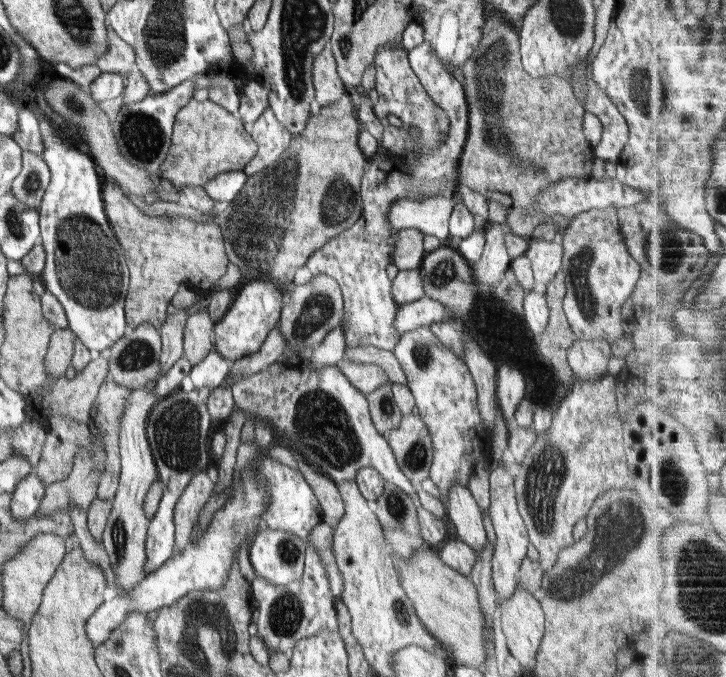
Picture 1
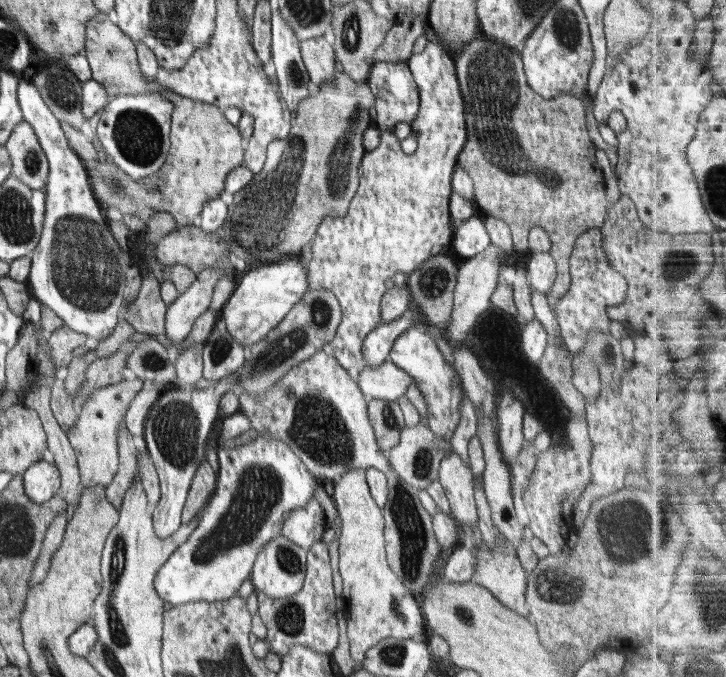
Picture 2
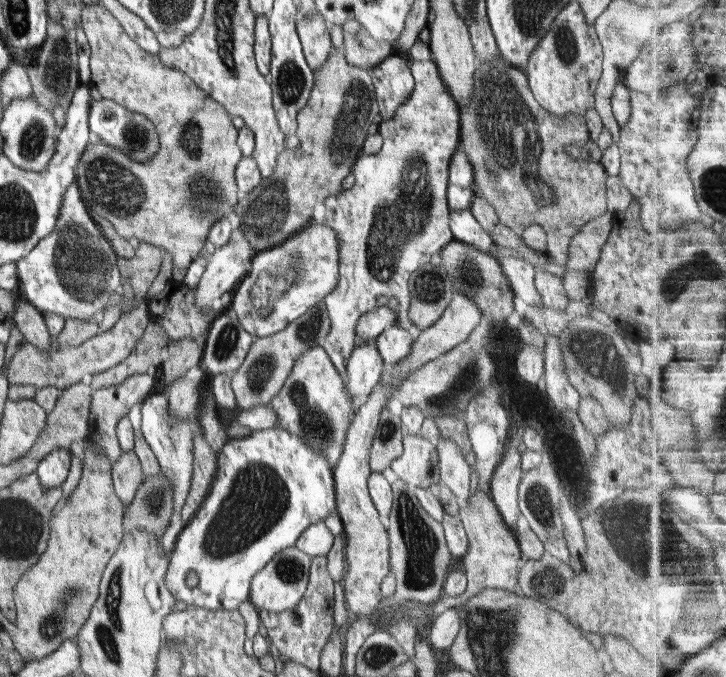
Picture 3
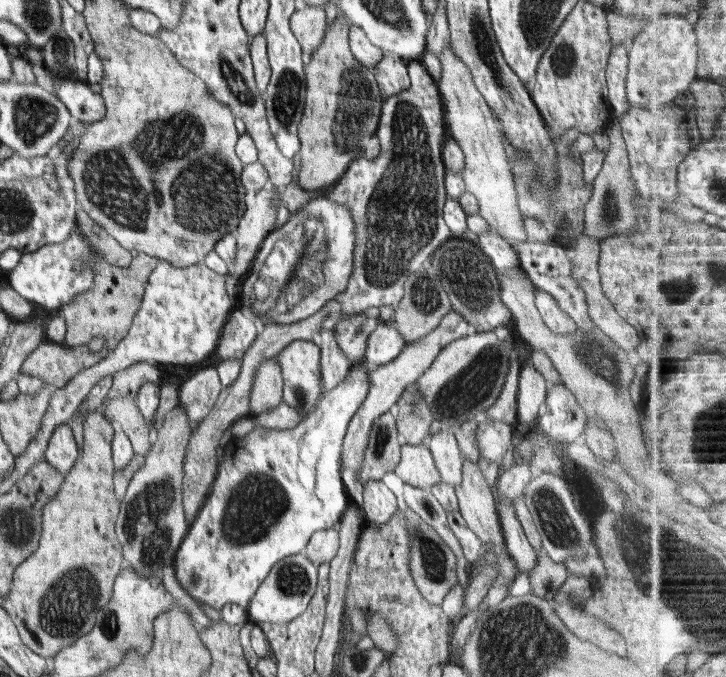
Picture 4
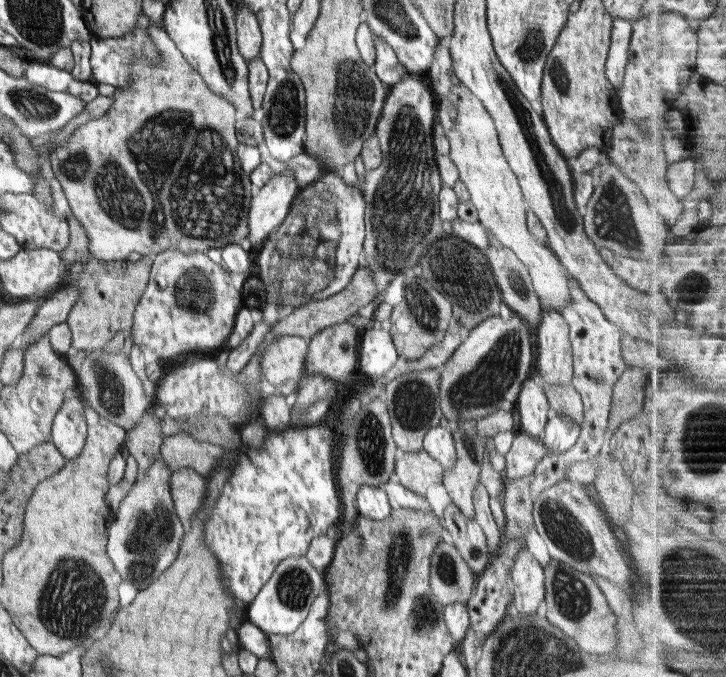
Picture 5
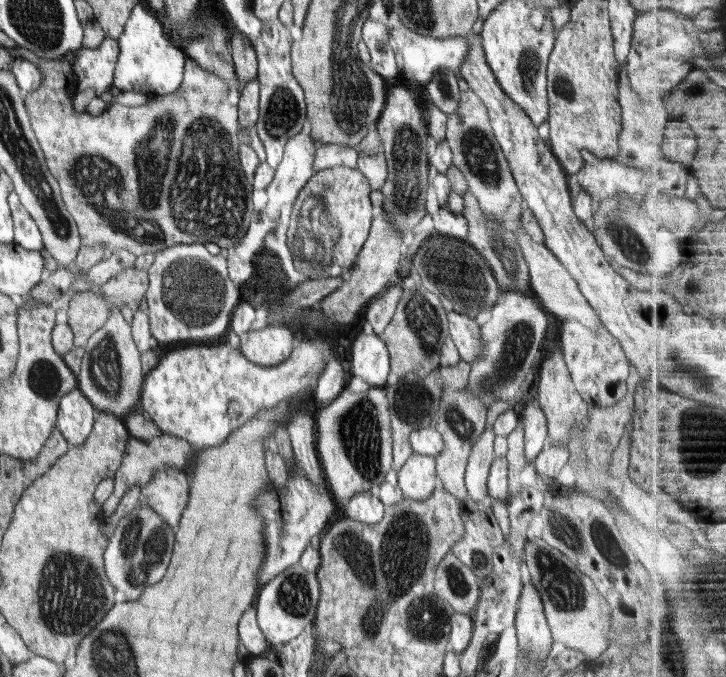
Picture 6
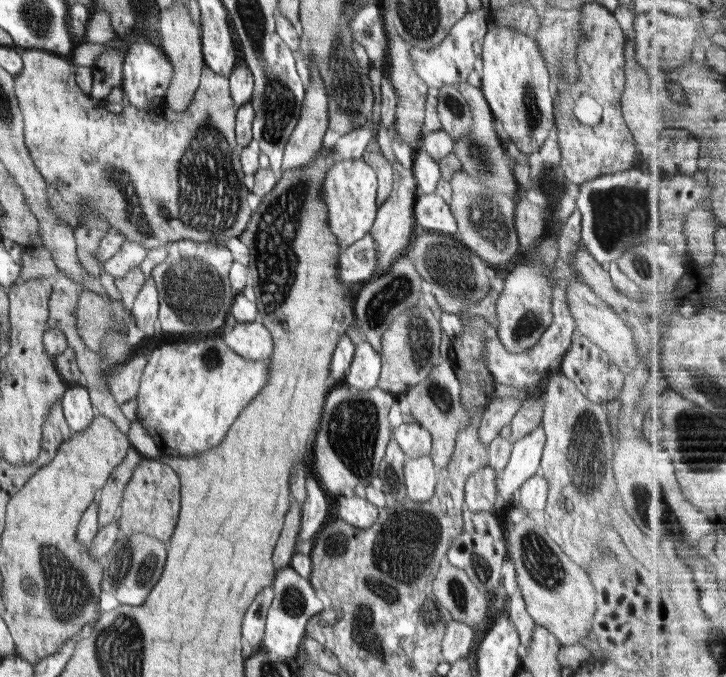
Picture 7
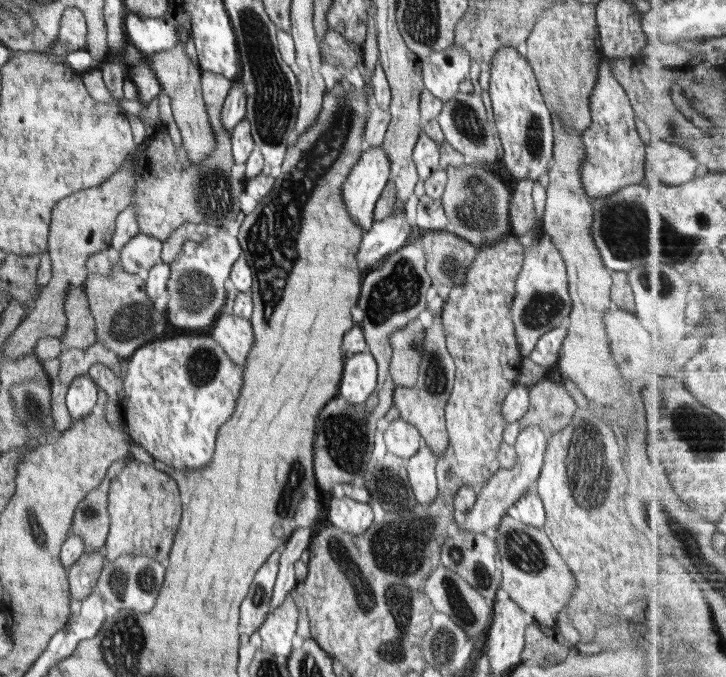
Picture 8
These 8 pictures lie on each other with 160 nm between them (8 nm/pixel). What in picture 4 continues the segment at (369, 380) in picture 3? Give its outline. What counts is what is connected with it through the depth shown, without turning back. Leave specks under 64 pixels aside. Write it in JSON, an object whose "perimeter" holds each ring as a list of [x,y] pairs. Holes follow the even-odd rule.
{"perimeter":[[[362,360],[362,362],[351,366],[346,379],[340,385],[336,386],[336,388],[324,394],[321,401],[315,406],[315,410],[310,412],[303,422],[300,422],[295,428],[290,428],[290,430],[270,430],[255,426],[255,429],[247,436],[238,439],[232,437],[232,440],[223,447],[225,457],[222,462],[219,462],[211,492],[207,497],[207,501],[204,502],[204,505],[198,511],[196,520],[190,525],[186,536],[180,543],[179,549],[175,552],[175,559],[172,562],[177,581],[194,600],[201,602],[200,604],[208,604],[208,606],[219,611],[228,603],[238,605],[246,611],[249,602],[256,594],[261,582],[268,576],[272,567],[279,560],[303,552],[312,534],[319,530],[332,528],[341,519],[346,507],[350,504],[347,499],[347,492],[344,491],[342,477],[341,452],[343,449],[343,440],[347,432],[348,422],[354,417],[356,410],[358,410],[358,407],[364,402],[366,396],[368,396],[368,386],[370,386],[368,385],[368,374],[370,374],[370,364],[366,360]]]}

